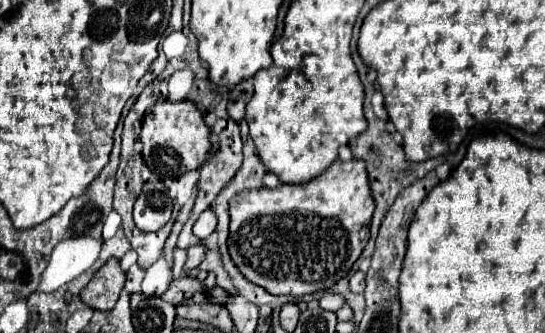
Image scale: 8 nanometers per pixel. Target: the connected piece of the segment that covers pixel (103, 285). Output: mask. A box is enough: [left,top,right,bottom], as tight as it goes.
[81,257,125,311]

